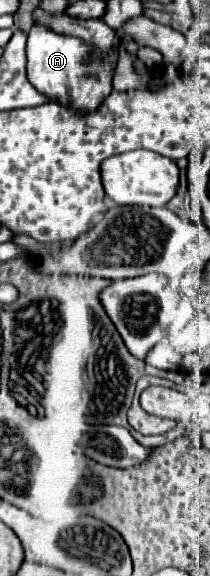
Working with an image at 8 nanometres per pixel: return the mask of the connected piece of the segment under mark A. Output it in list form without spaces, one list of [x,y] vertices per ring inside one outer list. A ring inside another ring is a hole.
[[[35,24],[27,36],[27,78],[41,94],[51,98],[53,102],[67,104],[67,108],[73,108],[79,114],[95,112],[97,106],[103,104],[103,100],[111,94],[111,78],[117,66],[118,40],[123,42],[121,47],[127,52],[137,52],[139,46],[121,33],[114,41],[113,56],[109,62],[85,62],[85,56],[89,54],[87,44],[83,44],[79,38],[61,36],[45,26]]]

